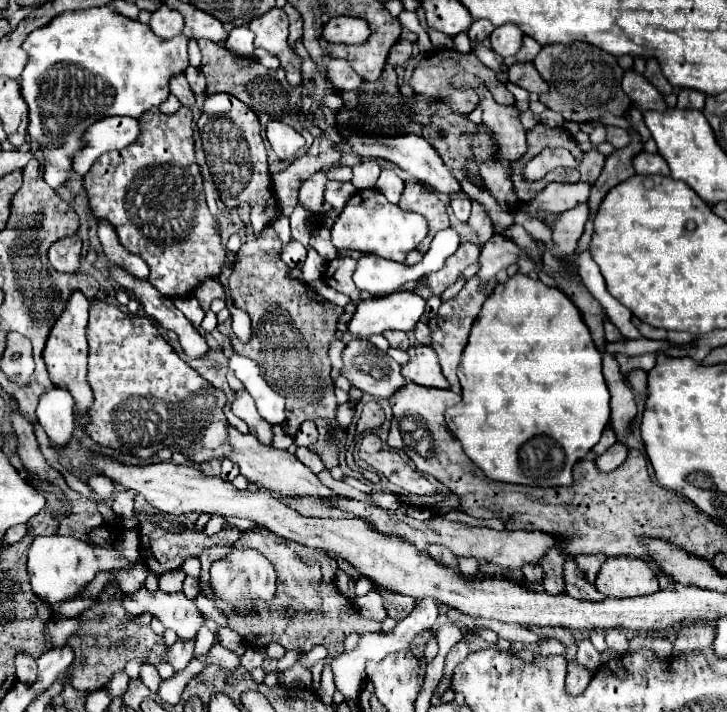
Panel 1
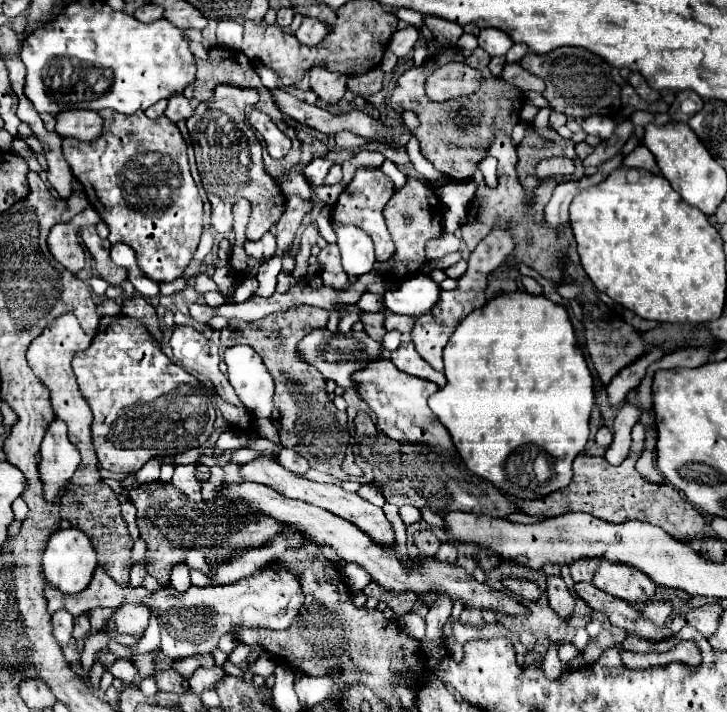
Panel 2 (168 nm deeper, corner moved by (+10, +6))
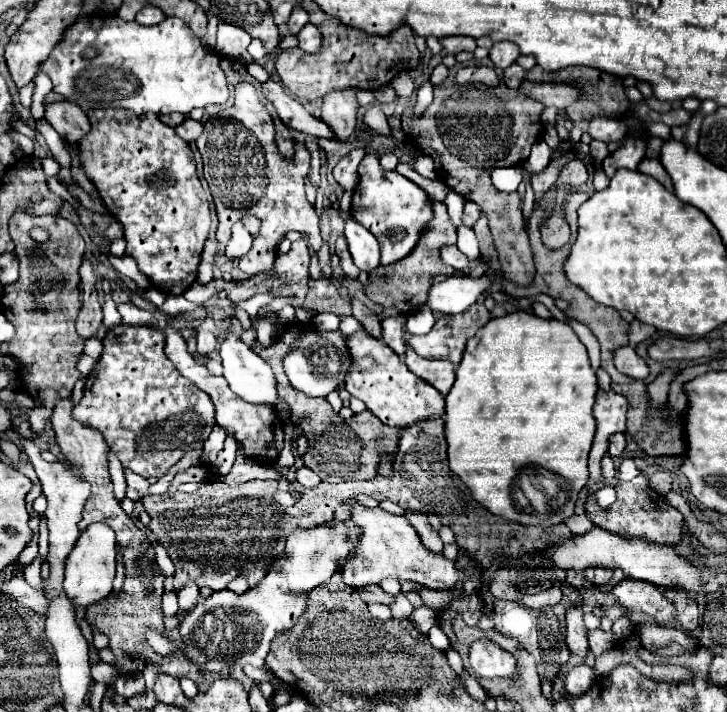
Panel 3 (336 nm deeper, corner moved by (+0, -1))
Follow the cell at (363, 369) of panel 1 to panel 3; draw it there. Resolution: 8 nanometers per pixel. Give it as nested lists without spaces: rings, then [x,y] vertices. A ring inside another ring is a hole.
[[[307,332],[285,358],[285,372],[293,388],[307,396],[327,396],[331,390],[341,390],[345,376],[351,368],[351,354],[347,352],[347,336],[341,332]]]

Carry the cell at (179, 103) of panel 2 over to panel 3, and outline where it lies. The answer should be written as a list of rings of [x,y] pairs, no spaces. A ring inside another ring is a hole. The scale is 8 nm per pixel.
[[[187,116],[185,122],[179,124],[179,126],[175,128],[175,132],[177,132],[185,142],[193,142],[193,140],[197,140],[197,138],[201,136],[201,132],[203,132],[203,124]]]

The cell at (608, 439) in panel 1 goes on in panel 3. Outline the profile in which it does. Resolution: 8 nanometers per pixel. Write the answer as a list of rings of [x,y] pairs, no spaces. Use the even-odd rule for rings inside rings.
[[[623,434],[609,436],[609,454],[611,456],[621,456],[623,450],[625,450],[625,436]]]

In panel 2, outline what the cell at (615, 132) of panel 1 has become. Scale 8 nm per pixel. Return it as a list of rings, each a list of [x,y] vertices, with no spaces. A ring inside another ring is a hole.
[[[593,115],[587,117],[583,121],[583,131],[587,135],[597,135],[601,139],[609,139],[615,131],[615,121],[611,117],[601,117],[601,115]]]

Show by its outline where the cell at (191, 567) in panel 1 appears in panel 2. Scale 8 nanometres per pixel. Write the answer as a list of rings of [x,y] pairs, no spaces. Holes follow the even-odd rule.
[[[186,549],[186,565],[189,565],[191,569],[199,569],[203,575],[207,577],[213,577],[207,561],[205,561],[204,549]]]

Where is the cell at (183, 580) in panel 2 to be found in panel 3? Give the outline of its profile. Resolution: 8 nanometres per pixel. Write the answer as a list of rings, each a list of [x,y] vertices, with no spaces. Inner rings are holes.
[[[187,582],[187,584],[181,588],[181,592],[177,594],[177,598],[179,598],[181,610],[193,608],[193,606],[199,602],[199,588],[197,588],[197,584],[195,584],[195,582]]]

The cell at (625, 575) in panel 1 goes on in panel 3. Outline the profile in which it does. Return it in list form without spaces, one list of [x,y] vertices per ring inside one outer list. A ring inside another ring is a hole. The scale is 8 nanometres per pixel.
[[[623,578],[611,588],[617,604],[627,610],[639,610],[653,616],[657,624],[667,624],[673,620],[673,606],[665,594],[651,582]]]

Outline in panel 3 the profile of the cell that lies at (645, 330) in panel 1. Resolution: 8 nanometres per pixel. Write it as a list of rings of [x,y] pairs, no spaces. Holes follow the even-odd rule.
[[[633,320],[631,328],[629,328],[629,340],[631,340],[631,344],[637,344],[637,342],[652,338],[655,332],[657,330],[653,326],[647,326],[647,324],[639,322],[639,320]]]

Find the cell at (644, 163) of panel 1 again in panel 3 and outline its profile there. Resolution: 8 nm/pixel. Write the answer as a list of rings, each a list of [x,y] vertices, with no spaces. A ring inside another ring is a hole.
[[[645,158],[645,160],[641,160],[641,164],[639,164],[639,172],[647,174],[647,176],[653,176],[653,178],[655,178],[657,182],[661,182],[665,188],[673,190],[671,178],[669,178],[669,174],[667,174],[667,170],[663,168],[663,164],[661,164],[659,158]]]

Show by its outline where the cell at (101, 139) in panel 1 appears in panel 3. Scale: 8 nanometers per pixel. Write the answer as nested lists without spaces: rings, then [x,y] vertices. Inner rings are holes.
[[[53,102],[45,108],[45,120],[63,136],[67,142],[79,142],[91,128],[87,114],[71,102]]]

